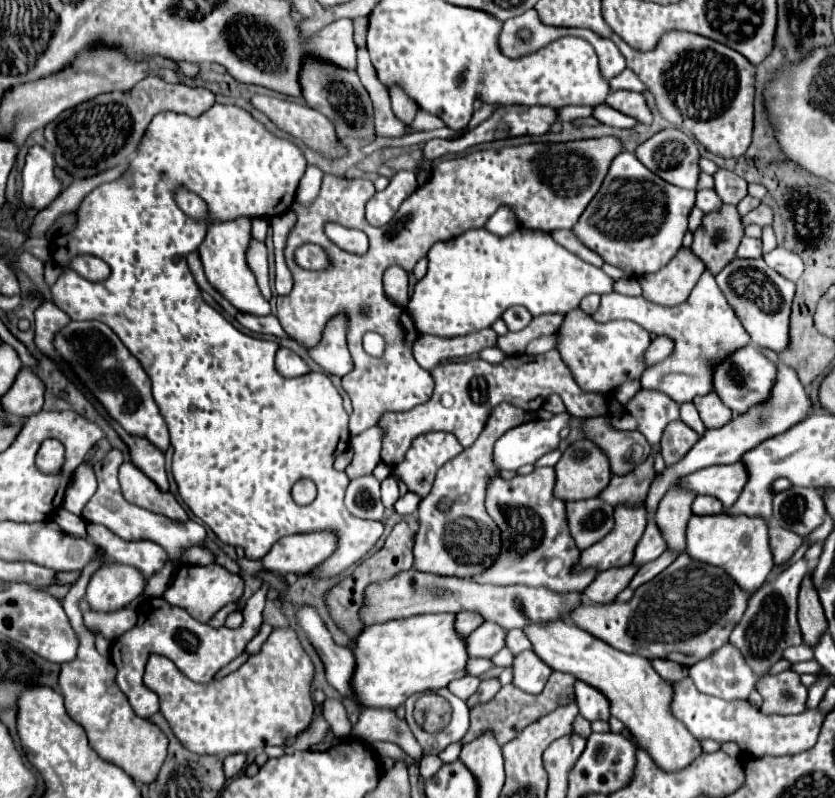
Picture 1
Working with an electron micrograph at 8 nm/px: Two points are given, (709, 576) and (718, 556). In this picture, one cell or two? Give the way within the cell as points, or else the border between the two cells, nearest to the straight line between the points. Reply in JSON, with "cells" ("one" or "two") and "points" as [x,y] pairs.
{"cells":"two","points":[[685,552],[695,562],[700,561],[700,563],[723,569],[734,579],[738,587],[741,587],[742,591],[745,591],[749,596]]}

